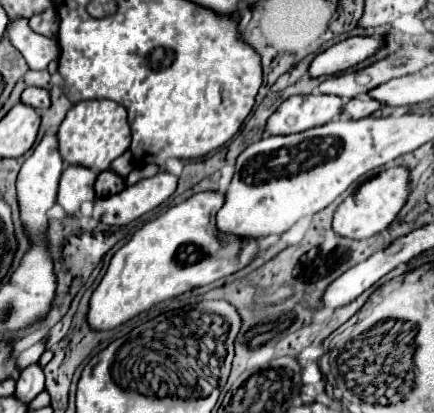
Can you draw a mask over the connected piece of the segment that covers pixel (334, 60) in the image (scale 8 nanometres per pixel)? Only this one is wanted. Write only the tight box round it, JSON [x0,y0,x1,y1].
[308,35,388,77]

